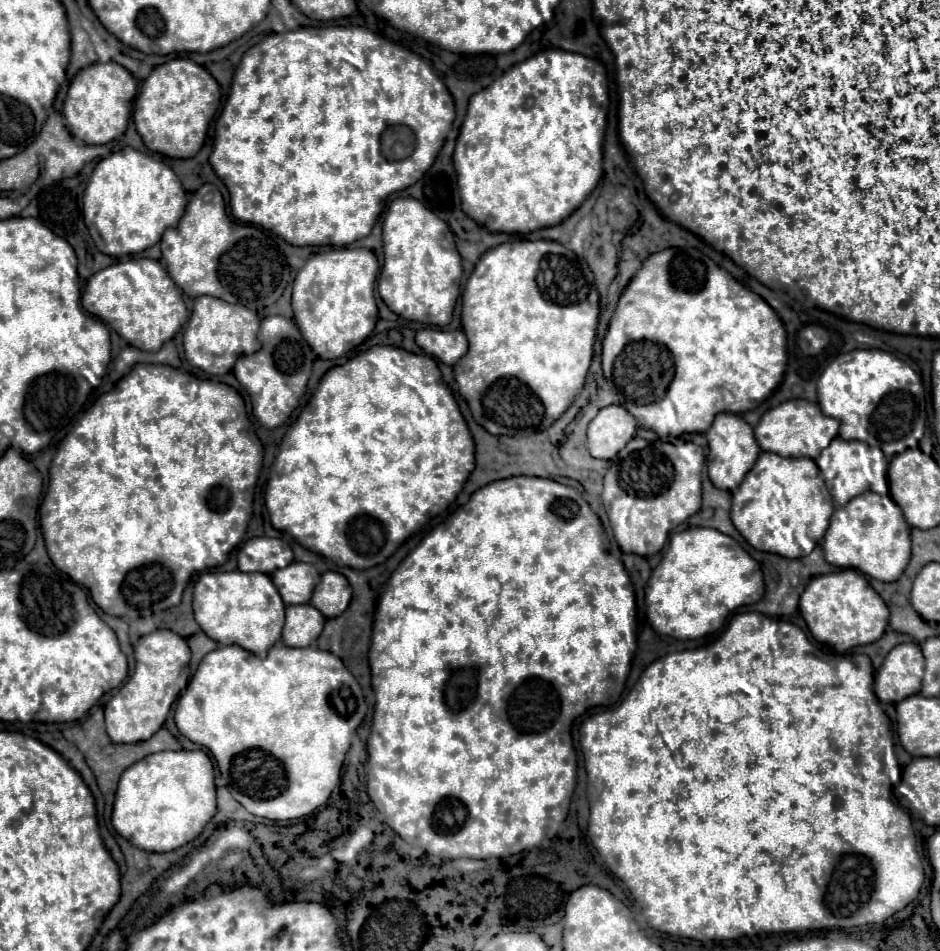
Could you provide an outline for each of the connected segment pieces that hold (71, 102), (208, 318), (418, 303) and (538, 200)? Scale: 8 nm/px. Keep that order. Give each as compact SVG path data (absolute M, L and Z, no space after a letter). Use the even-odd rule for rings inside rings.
M96 62L82 68L70 82L68 96L64 100L64 120L68 132L82 140L84 144L108 144L114 138L122 136L128 126L132 112L132 100L136 96L136 80L132 74L116 62Z
M198 296L184 330L186 360L210 376L228 374L240 356L248 356L260 350L260 342L256 340L258 328L260 318L254 310L242 304L228 304L214 296Z
M396 198L386 212L382 240L384 268L378 278L378 292L384 304L406 320L428 326L450 324L460 294L462 260L448 224L422 202Z
M550 48L544 50L522 64L512 66L506 70L498 80L492 82L492 86L484 88L482 92L474 94L468 104L468 114L462 122L460 136L456 140L456 150L454 150L454 168L458 172L458 188L460 188L460 200L462 200L462 210L476 220L480 226L490 228L490 232L506 232L506 234L528 234L538 228L546 226L556 226L562 220L566 220L584 200L586 196L596 188L600 176L602 176L602 140L604 140L604 128L606 128L606 110L608 110L608 92L606 92L606 72L604 66L598 60L592 60L588 56L576 54L576 52L566 52L560 48ZM526 98L534 98L532 108L524 108Z

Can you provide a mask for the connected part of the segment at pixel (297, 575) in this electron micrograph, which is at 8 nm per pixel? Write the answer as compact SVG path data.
M292 562L288 568L276 570L270 578L286 606L308 604L312 598L312 588L320 582L318 570L312 564L304 562Z

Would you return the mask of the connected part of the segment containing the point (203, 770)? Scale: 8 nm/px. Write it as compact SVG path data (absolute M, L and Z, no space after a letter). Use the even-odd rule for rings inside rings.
M202 750L156 752L124 770L112 812L114 830L148 852L168 852L192 842L216 812L214 766Z

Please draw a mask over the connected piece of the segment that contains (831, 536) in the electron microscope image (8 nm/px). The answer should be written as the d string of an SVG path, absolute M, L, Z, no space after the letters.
M864 492L864 496L856 496L832 514L822 548L826 560L834 566L854 568L876 580L894 582L910 560L910 526L890 495Z

